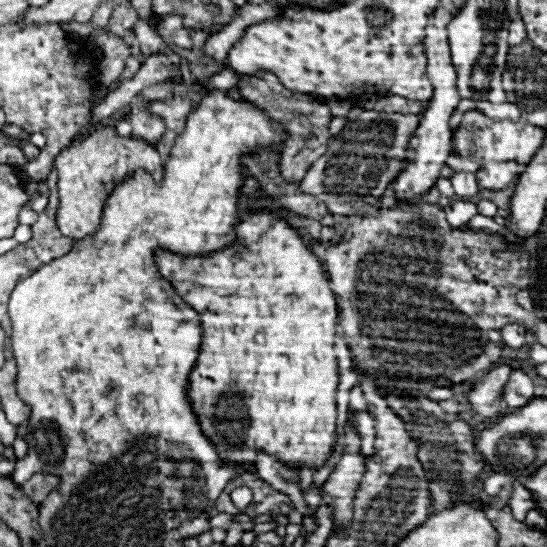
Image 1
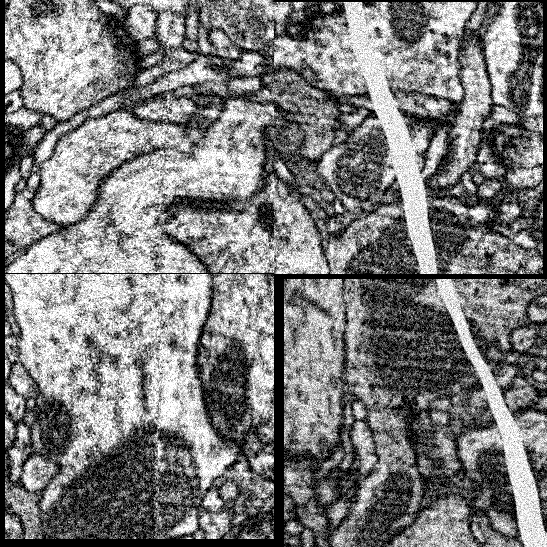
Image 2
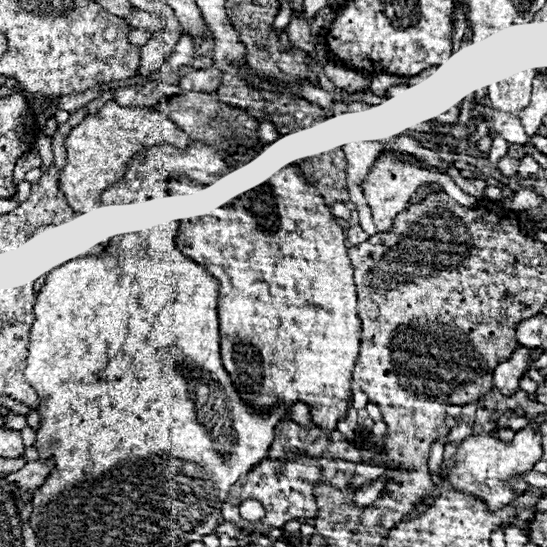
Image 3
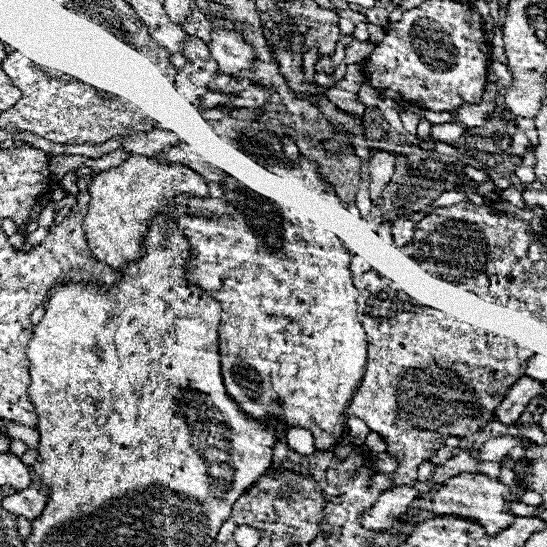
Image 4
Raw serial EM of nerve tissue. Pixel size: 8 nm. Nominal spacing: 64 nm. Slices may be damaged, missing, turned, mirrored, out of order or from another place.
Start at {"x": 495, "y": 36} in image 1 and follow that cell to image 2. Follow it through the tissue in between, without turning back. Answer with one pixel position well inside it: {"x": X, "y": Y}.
{"x": 519, "y": 38}

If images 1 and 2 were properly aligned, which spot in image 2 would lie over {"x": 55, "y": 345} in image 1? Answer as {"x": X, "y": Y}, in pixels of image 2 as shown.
{"x": 62, "y": 319}

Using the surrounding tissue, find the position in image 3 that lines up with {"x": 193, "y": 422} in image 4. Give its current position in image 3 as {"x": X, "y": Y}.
{"x": 194, "y": 394}

